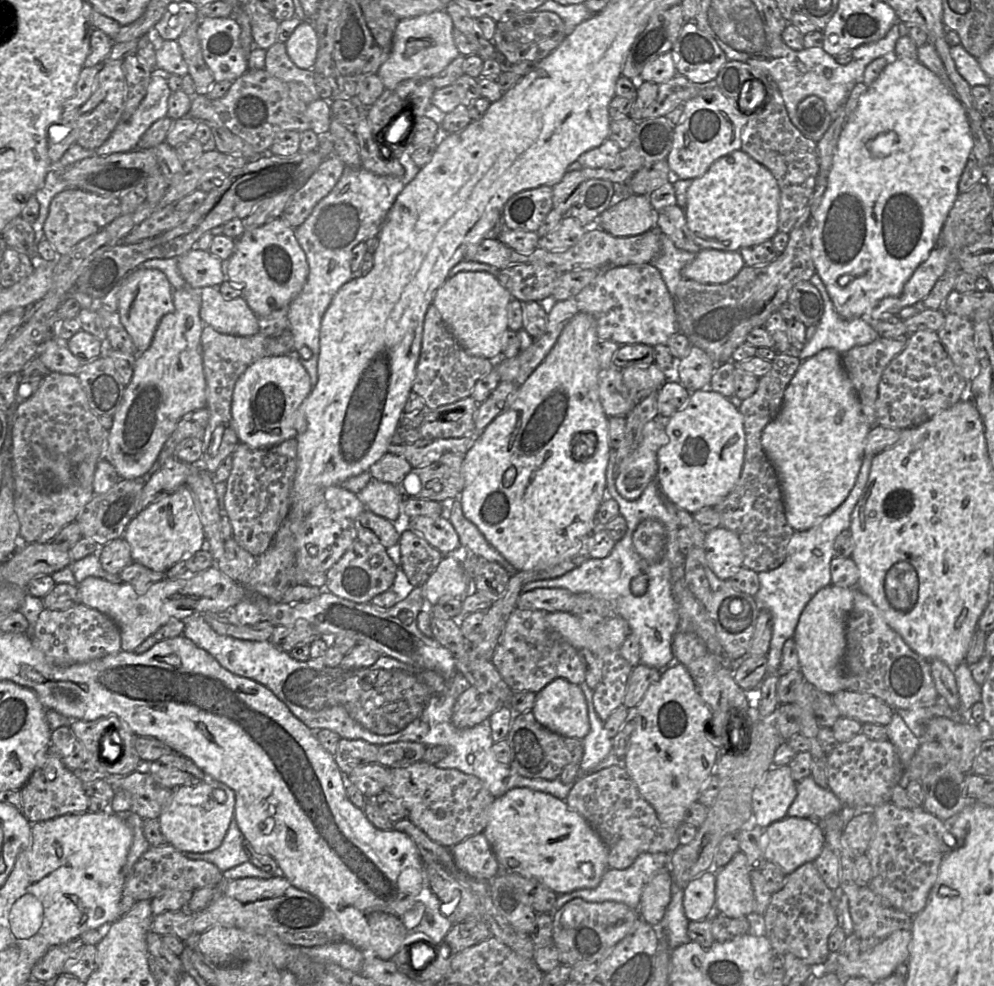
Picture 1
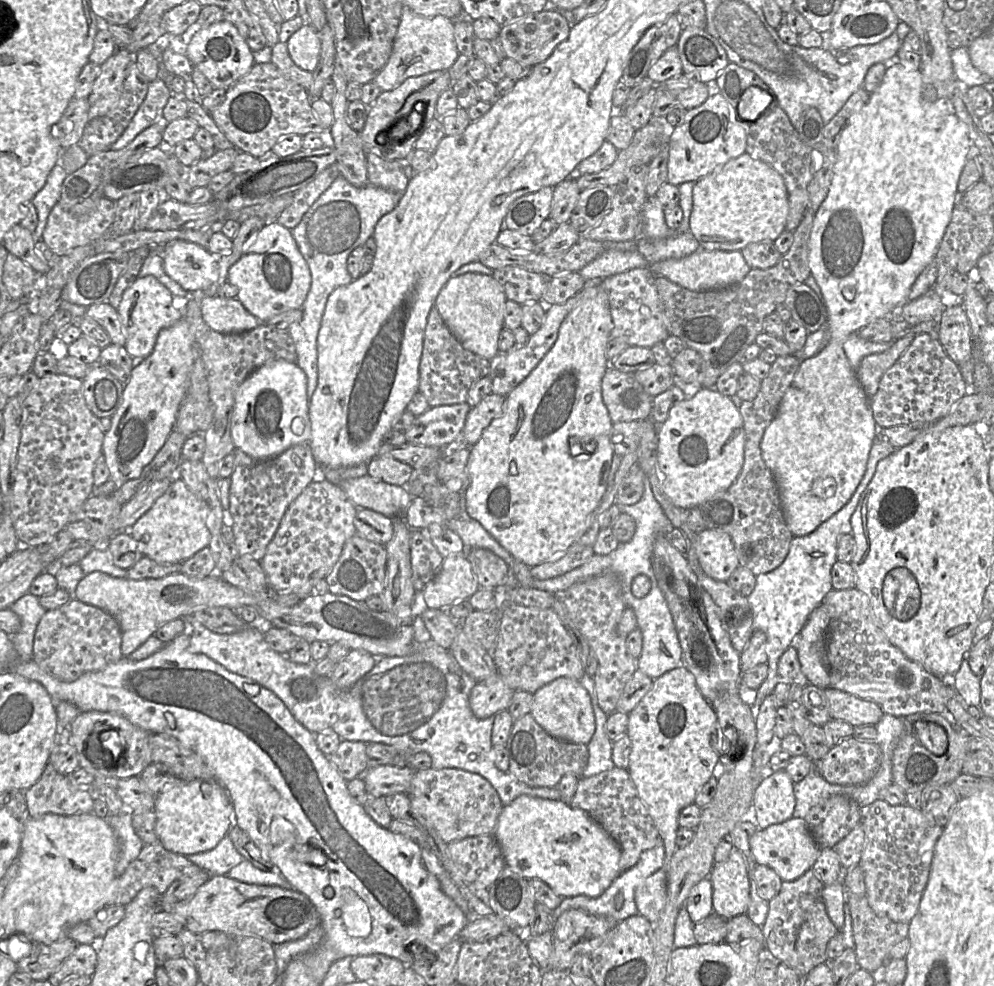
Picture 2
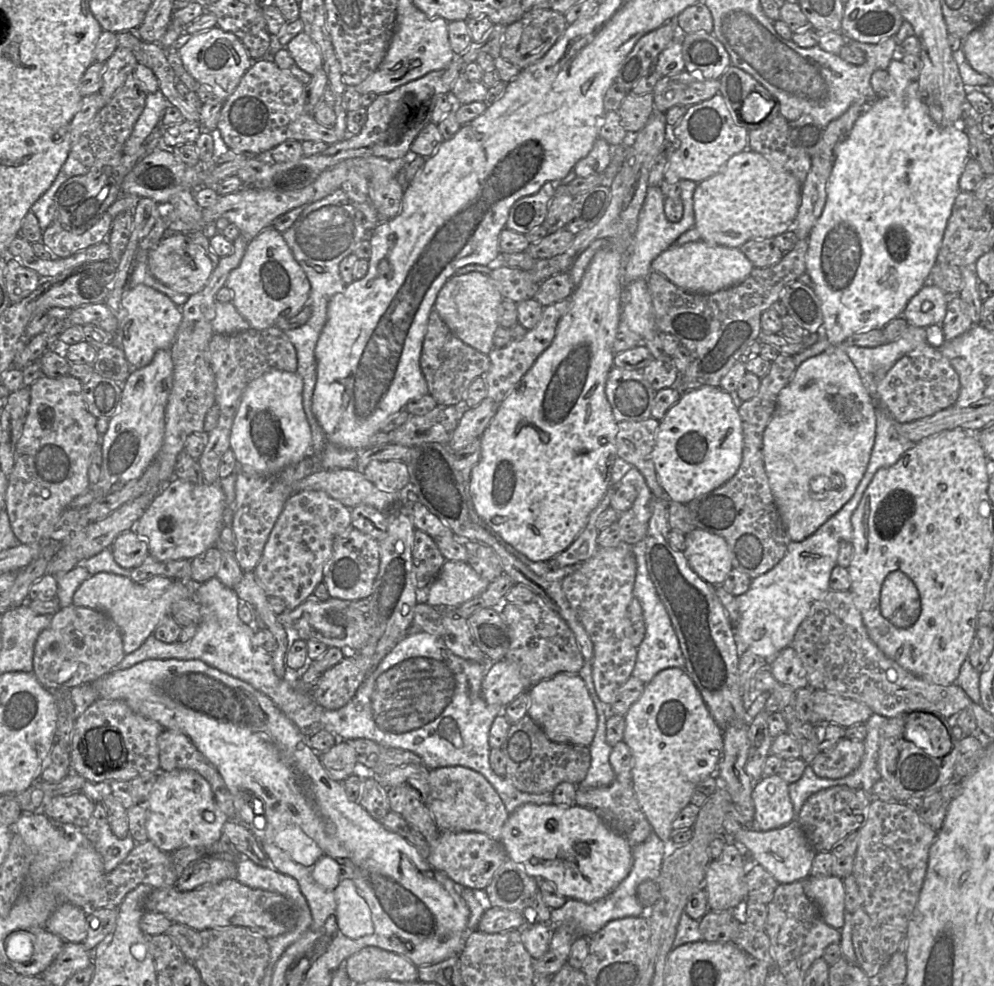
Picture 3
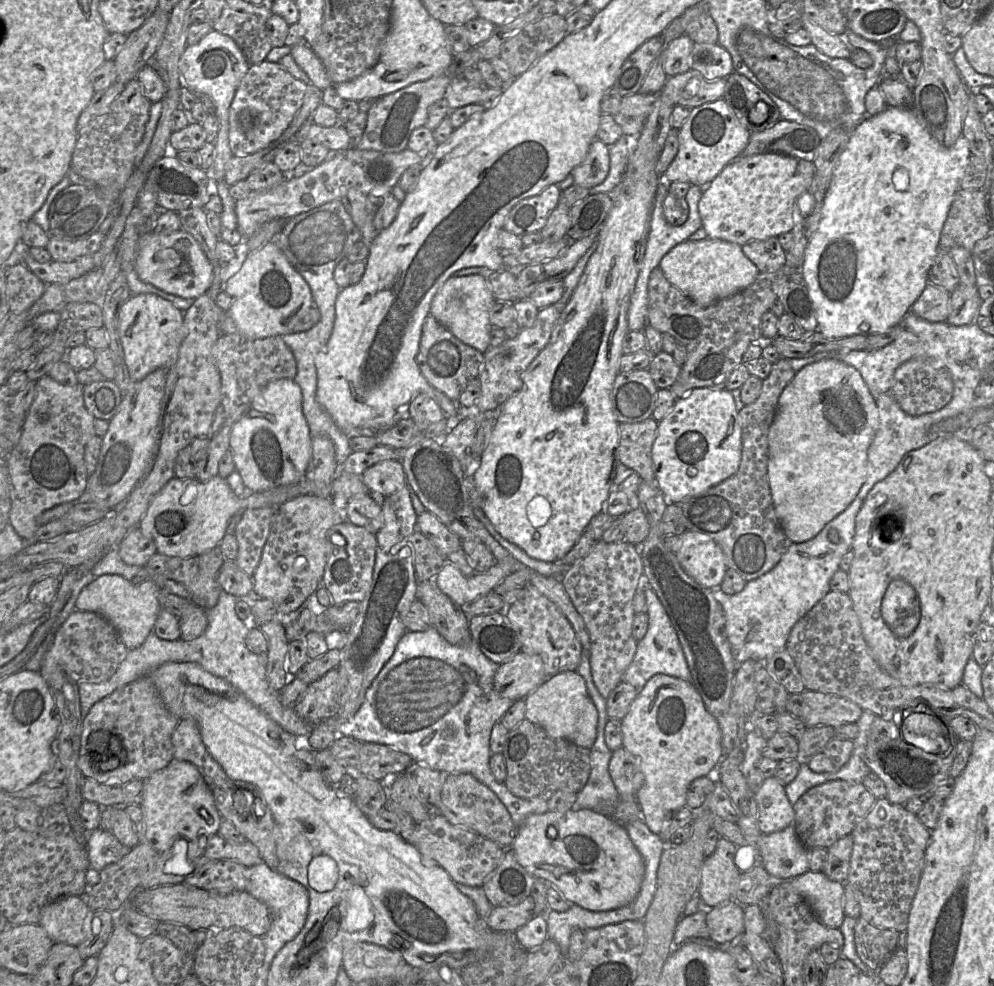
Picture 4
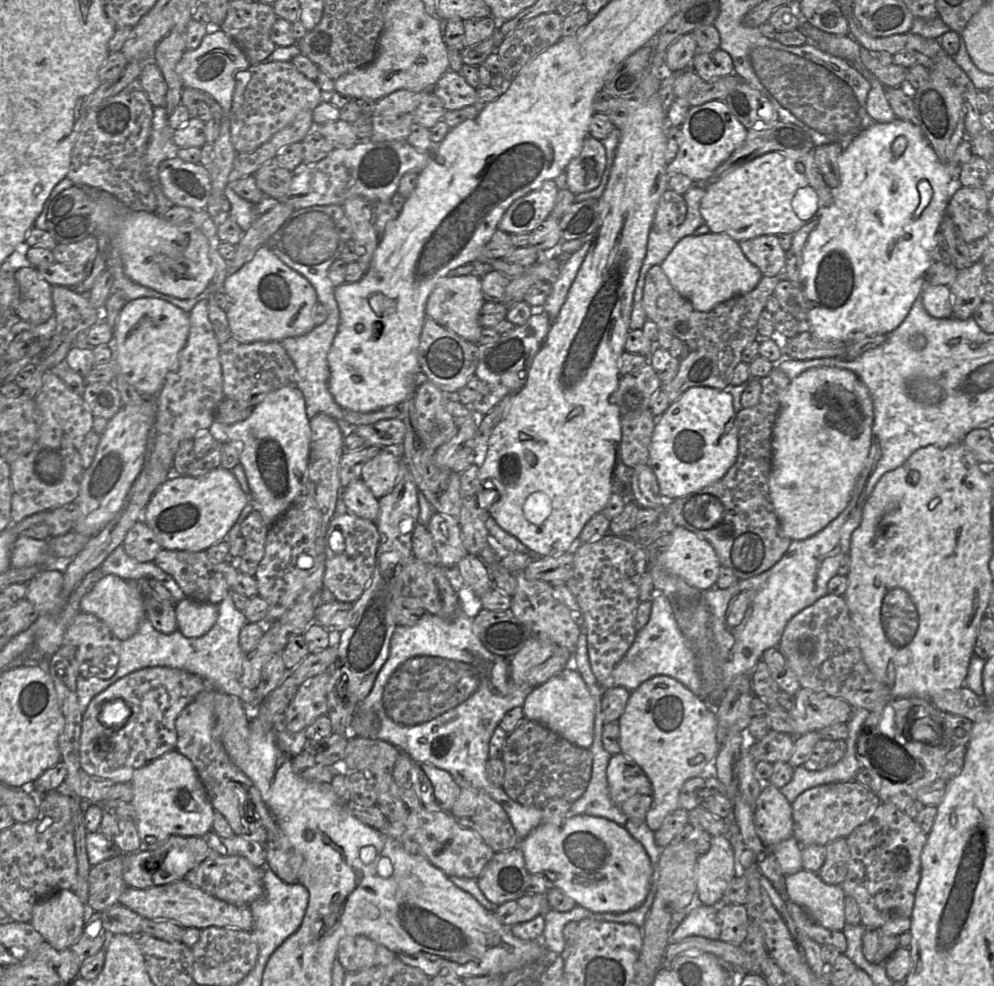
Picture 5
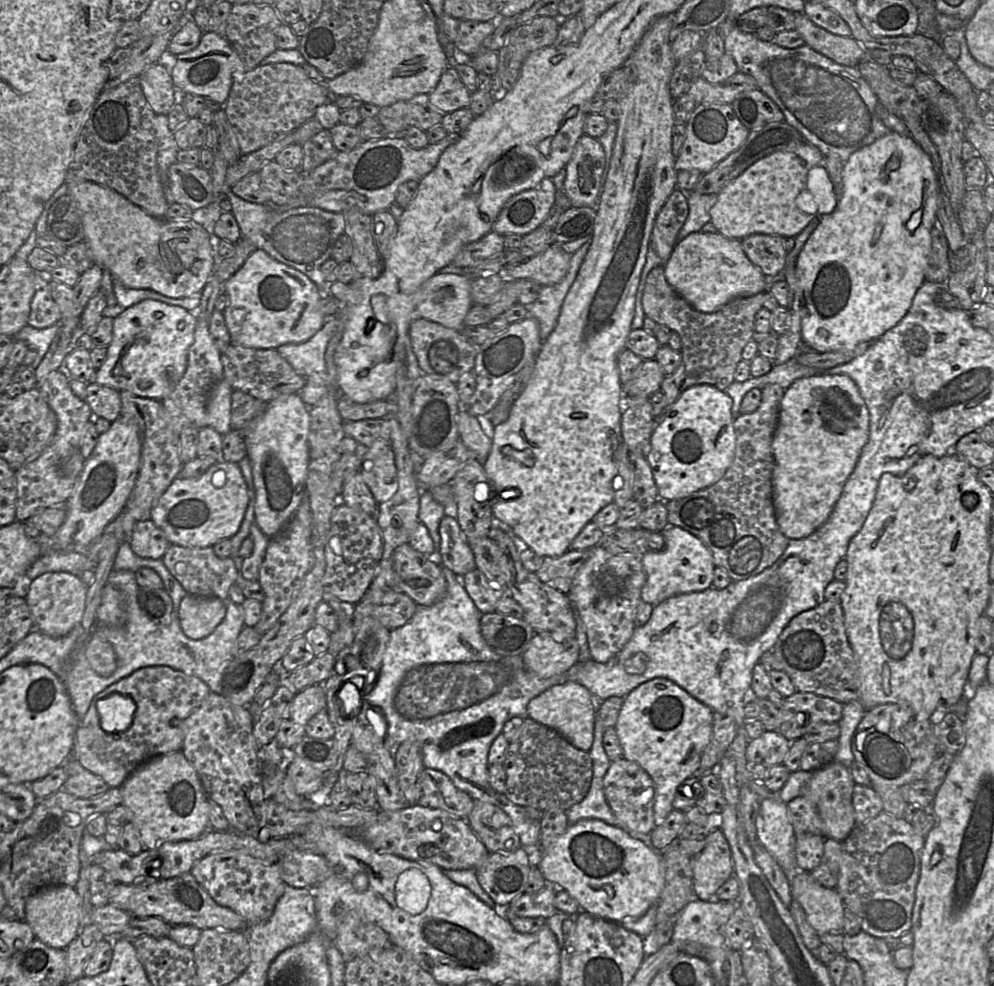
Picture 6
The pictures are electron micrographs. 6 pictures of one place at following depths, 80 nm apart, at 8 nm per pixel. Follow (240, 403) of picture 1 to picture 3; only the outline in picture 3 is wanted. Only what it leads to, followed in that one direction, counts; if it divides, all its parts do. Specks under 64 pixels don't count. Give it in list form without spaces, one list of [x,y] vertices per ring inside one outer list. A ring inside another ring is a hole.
[[[273,370],[245,388],[235,416],[230,448],[242,472],[271,476],[311,455],[312,432],[303,408],[303,380],[297,372]]]

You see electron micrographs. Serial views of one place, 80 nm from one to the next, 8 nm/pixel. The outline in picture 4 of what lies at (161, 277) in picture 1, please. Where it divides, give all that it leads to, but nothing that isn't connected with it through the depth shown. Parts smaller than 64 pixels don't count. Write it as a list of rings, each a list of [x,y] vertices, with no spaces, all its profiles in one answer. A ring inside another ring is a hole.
[[[156,294],[131,295],[120,310],[120,338],[126,366],[134,382],[143,380],[156,369],[172,367],[184,337],[183,312]]]

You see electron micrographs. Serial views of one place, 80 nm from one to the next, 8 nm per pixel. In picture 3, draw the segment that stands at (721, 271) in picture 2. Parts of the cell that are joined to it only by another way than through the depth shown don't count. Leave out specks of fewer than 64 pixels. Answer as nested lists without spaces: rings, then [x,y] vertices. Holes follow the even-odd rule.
[[[704,241],[673,245],[661,253],[651,265],[654,272],[666,277],[686,292],[711,294],[742,283],[754,266],[740,248],[711,245]]]

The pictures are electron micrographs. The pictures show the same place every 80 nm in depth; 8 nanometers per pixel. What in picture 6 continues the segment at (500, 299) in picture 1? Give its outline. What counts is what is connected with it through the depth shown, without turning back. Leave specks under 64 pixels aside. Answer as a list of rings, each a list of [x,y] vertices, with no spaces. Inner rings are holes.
[[[437,273],[422,284],[414,295],[414,303],[415,317],[461,331],[464,327],[464,319],[474,305],[471,298],[471,279],[464,275]]]

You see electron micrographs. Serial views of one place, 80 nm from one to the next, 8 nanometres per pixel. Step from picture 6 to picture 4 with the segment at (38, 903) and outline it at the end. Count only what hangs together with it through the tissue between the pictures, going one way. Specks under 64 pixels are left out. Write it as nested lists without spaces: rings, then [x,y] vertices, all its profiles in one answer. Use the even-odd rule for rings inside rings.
[[[64,896],[43,908],[38,924],[54,943],[77,947],[84,940],[83,924],[88,912],[85,897]]]

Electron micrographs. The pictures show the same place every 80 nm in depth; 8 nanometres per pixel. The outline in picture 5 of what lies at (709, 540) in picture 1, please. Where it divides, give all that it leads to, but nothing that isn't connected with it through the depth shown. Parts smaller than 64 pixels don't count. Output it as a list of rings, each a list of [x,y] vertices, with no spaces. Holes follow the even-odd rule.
[[[676,526],[671,536],[672,543],[665,551],[656,554],[655,561],[668,572],[681,577],[690,586],[701,591],[716,586],[721,563],[713,546],[704,538],[681,526]]]

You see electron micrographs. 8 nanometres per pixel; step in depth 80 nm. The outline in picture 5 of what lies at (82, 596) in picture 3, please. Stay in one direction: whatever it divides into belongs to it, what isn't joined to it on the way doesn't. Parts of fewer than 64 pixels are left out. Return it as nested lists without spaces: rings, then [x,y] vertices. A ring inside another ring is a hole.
[[[115,575],[103,576],[80,601],[80,612],[93,614],[100,619],[120,641],[131,638],[145,618],[144,594],[135,582]]]

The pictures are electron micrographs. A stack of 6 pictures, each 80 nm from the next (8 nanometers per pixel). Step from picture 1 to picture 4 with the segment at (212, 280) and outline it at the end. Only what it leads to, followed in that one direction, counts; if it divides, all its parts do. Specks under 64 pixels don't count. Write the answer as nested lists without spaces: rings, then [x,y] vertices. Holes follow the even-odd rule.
[[[183,230],[169,234],[154,231],[141,234],[137,244],[135,270],[143,282],[185,299],[196,299],[204,294],[210,287],[213,274],[213,267],[200,244]]]

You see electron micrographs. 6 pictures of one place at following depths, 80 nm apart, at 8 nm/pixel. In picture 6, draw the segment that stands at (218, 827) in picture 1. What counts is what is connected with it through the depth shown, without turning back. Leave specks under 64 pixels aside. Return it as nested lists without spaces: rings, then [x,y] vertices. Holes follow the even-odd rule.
[[[181,751],[149,759],[139,765],[121,787],[122,805],[132,814],[132,823],[143,845],[153,850],[163,843],[193,840],[209,826],[209,800],[199,776]]]

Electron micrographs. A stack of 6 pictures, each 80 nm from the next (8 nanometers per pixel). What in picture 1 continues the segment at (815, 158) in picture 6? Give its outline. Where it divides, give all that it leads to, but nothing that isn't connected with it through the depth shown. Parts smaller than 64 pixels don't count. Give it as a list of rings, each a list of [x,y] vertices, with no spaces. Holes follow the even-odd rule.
[[[742,150],[717,159],[687,190],[685,219],[701,250],[740,251],[772,240],[778,232],[780,189],[775,177]]]

